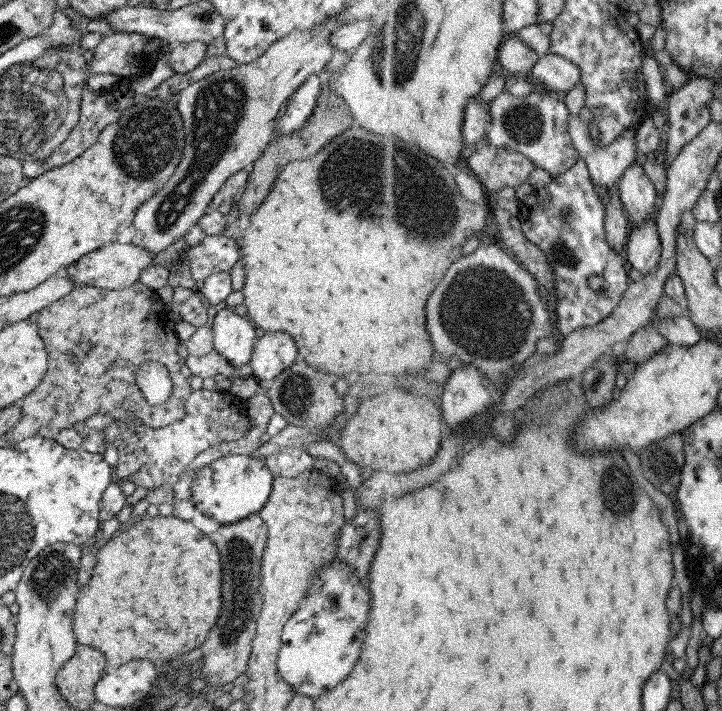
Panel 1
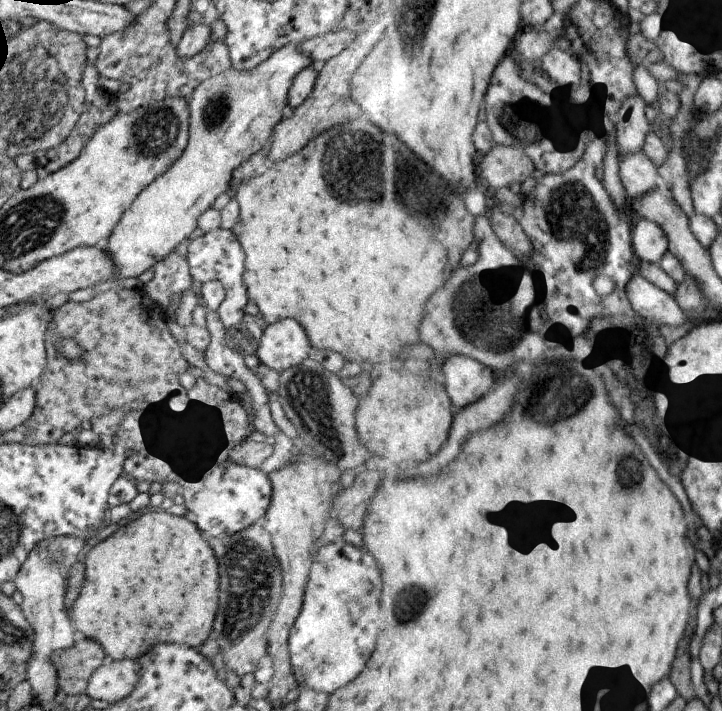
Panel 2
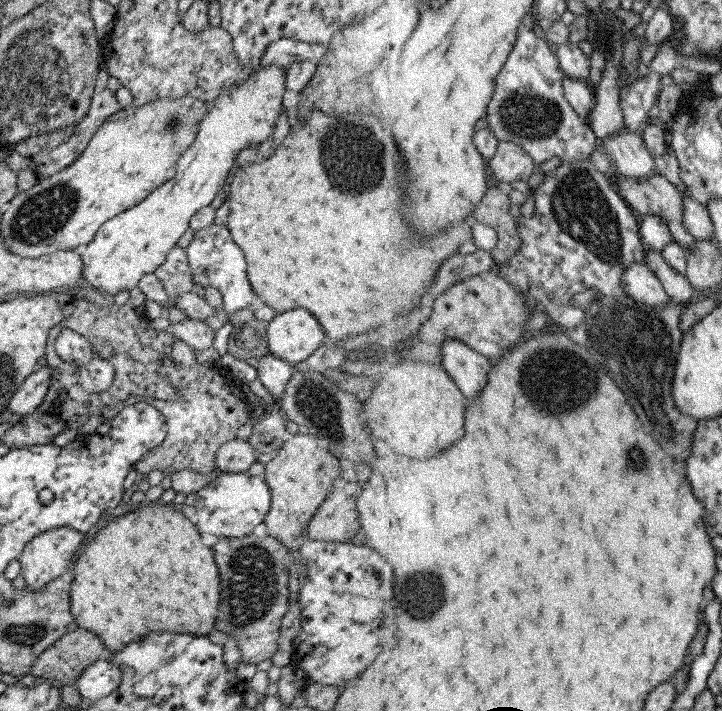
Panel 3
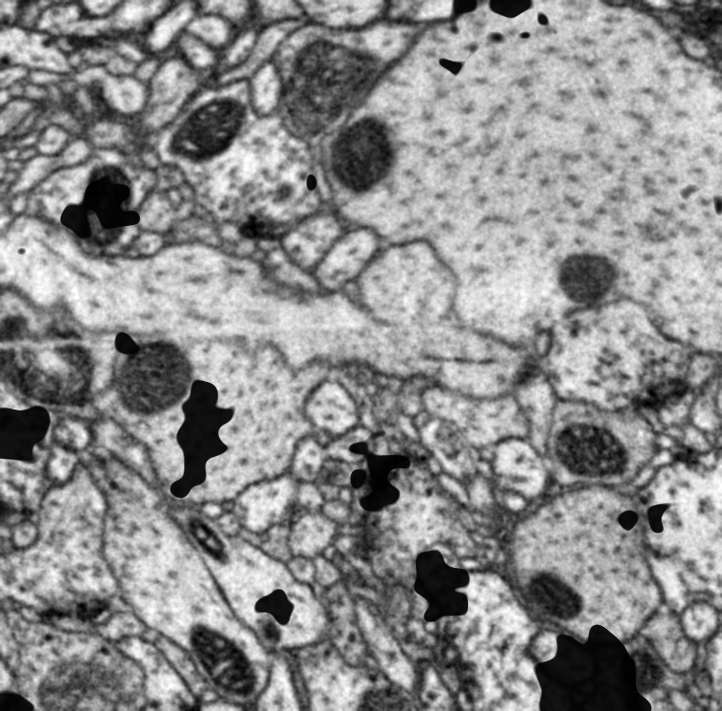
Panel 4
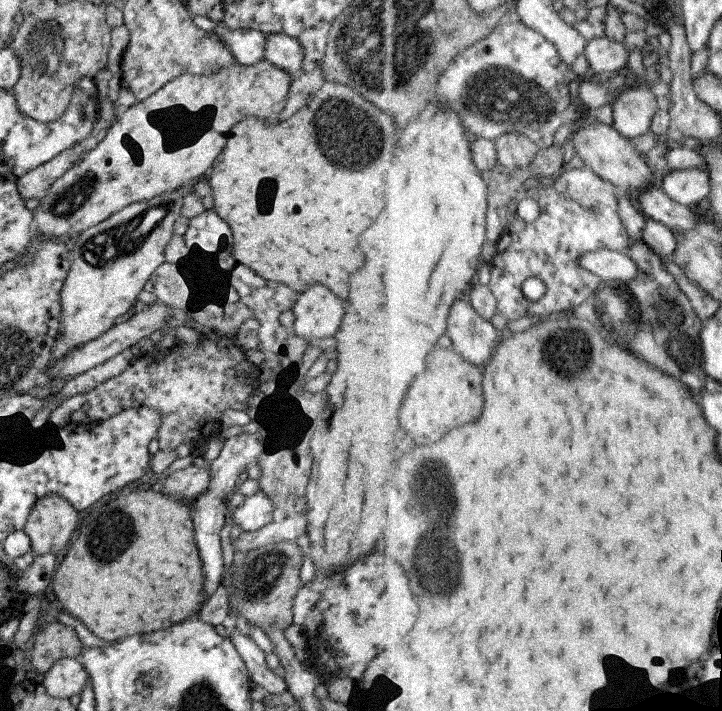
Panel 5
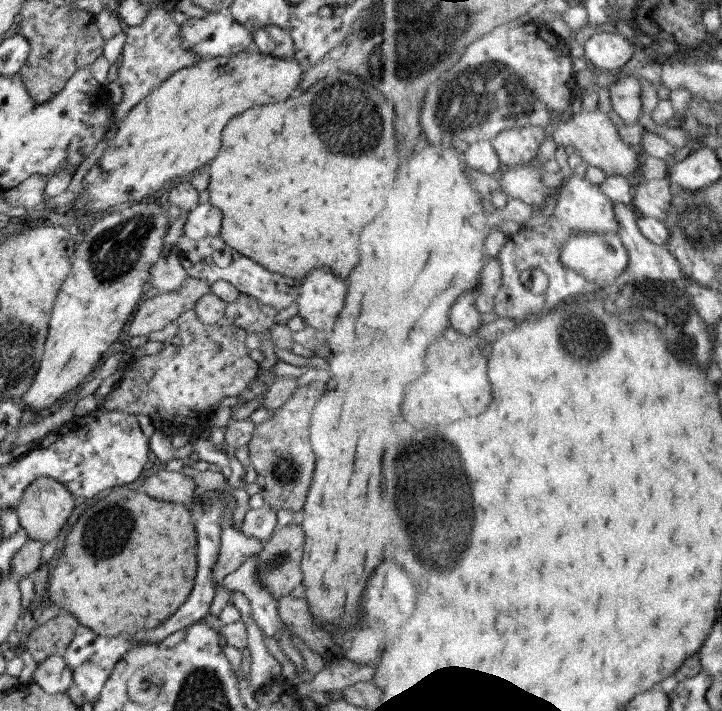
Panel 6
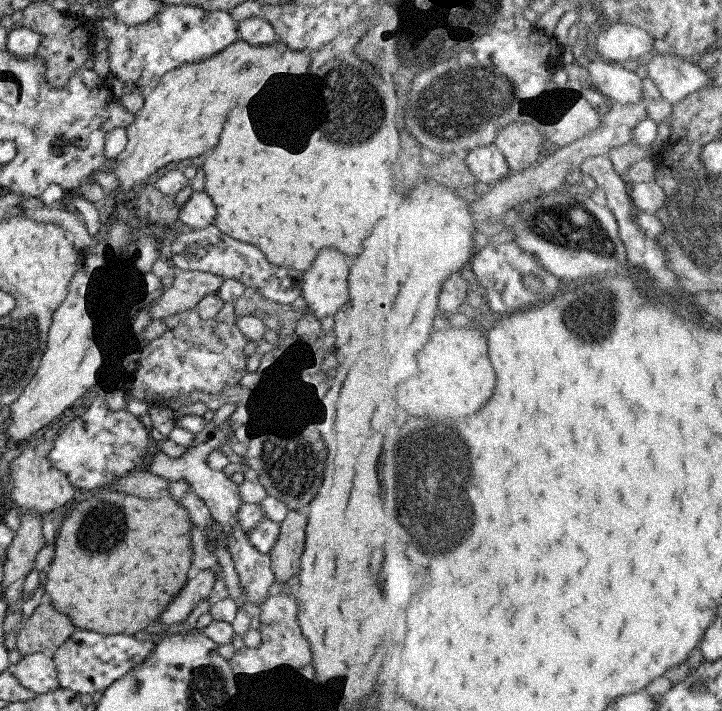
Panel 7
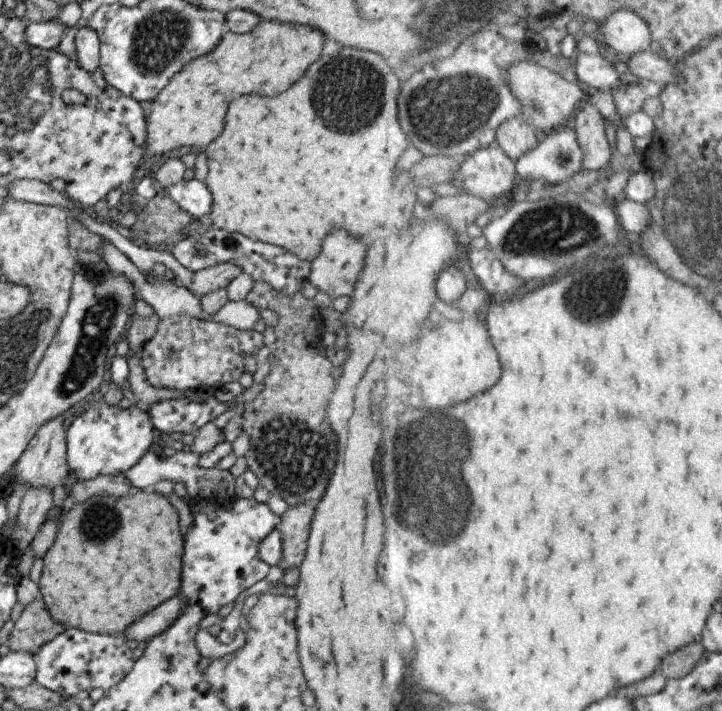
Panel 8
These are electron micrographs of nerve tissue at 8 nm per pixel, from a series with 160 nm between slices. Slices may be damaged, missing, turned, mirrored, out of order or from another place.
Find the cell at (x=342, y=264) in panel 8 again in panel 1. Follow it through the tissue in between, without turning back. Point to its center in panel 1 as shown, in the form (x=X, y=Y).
(x=272, y=352)

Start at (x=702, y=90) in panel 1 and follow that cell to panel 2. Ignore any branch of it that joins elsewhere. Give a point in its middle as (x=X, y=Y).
(x=650, y=241)

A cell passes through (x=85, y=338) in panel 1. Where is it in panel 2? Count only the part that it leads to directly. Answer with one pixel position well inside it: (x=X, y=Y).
(x=129, y=355)

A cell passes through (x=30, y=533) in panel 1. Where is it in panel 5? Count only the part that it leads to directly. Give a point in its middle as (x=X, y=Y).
(x=82, y=462)

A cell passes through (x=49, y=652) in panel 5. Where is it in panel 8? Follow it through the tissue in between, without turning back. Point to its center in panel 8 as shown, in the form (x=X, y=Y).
(x=34, y=627)

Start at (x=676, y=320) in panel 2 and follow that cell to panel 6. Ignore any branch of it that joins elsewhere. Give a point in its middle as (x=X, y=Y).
(x=603, y=258)

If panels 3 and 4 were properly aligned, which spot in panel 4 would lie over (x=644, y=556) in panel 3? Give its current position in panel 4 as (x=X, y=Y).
(x=548, y=64)

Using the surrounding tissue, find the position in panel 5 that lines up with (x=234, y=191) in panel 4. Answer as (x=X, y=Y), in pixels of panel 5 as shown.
(x=531, y=236)

